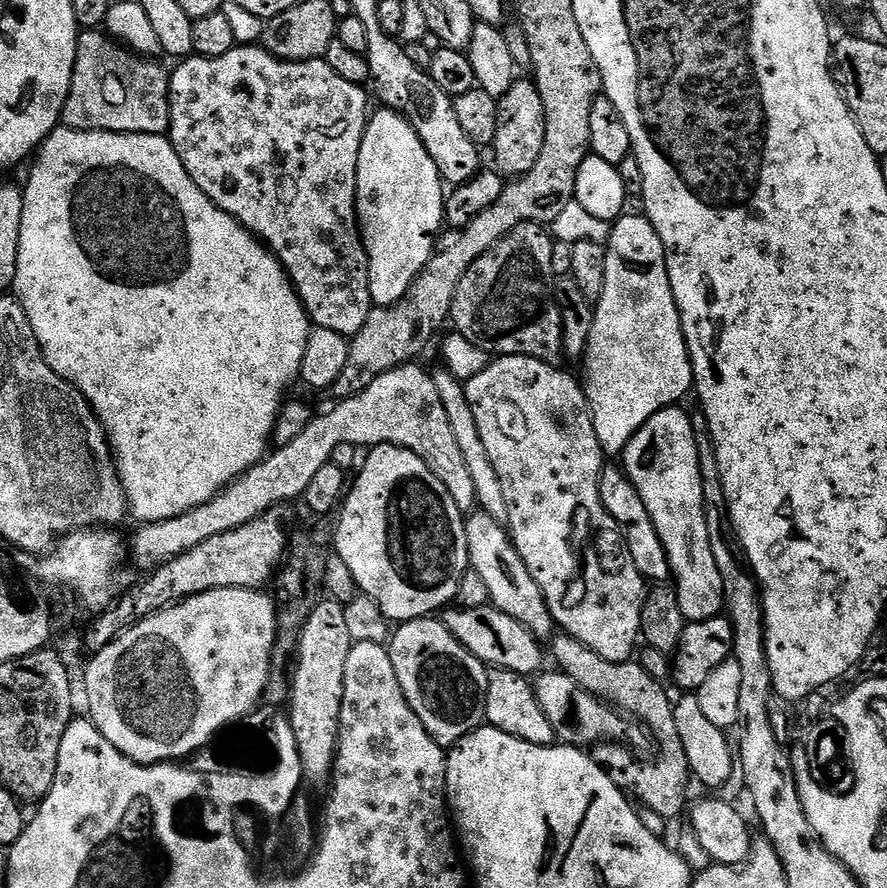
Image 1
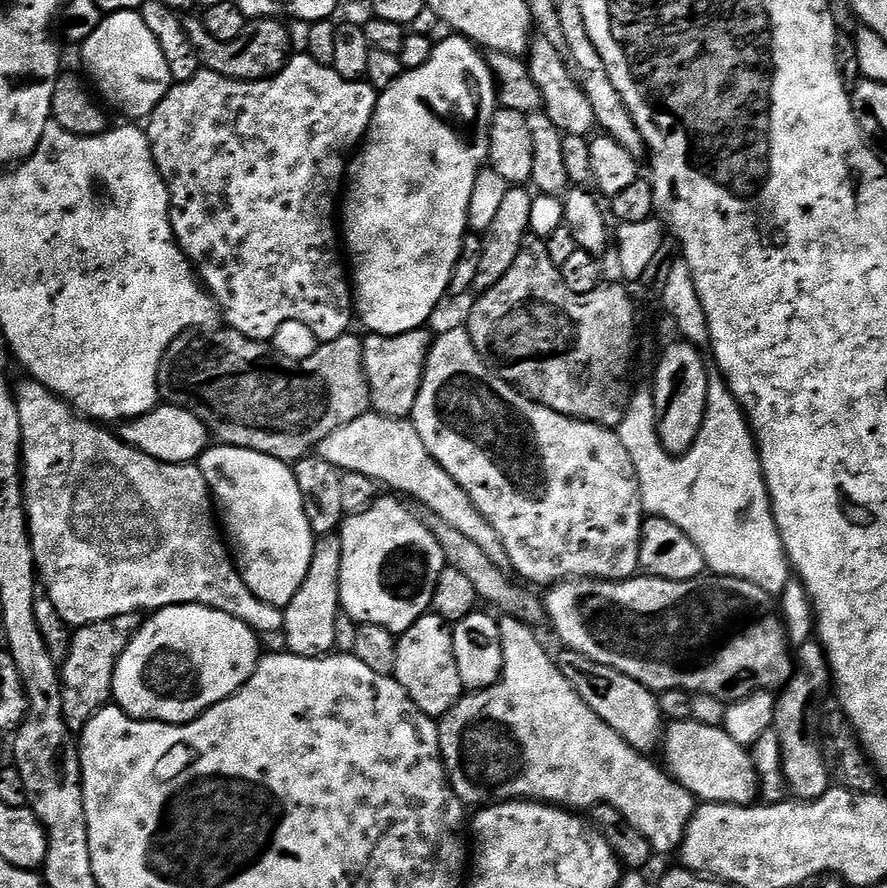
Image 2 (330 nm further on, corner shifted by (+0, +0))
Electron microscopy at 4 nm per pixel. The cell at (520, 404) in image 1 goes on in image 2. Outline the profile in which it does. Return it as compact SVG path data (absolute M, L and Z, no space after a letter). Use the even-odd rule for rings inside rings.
M467 327L452 328L449 332L444 332L441 336L437 335L433 339L432 349L428 351L426 358L422 386L418 390L418 402L414 402L410 419L412 425L418 430L418 438L422 438L426 450L430 450L434 462L438 462L438 466L442 466L442 470L446 470L446 474L450 474L450 478L454 478L454 482L458 482L458 486L462 486L462 490L470 494L470 502L478 506L482 518L486 518L490 526L498 530L498 538L502 538L502 546L506 546L511 571L516 571L517 577L525 576L520 578L527 581L529 585L551 586L569 578L630 580L641 571L640 532L644 528L646 513L644 504L640 501L640 483L636 477L634 462L630 462L630 454L626 454L626 446L622 446L619 431L603 428L601 424L575 420L566 414L558 414L521 394L485 364L472 344Z

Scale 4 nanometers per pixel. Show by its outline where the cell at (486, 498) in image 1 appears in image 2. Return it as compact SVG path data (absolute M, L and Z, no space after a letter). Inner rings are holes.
M501 615L502 674L494 686L461 696L458 703L439 717L440 742L445 769L454 794L472 810L506 800L535 800L569 810L591 810L595 804L609 804L650 842L653 853L675 853L684 841L688 823L698 807L695 796L673 780L659 763L634 750L566 682L559 663L544 649L531 624Z

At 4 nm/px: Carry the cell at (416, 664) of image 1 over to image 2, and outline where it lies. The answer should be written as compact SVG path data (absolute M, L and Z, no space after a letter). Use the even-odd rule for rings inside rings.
M435 614L418 618L418 622L410 626L410 630L399 633L396 645L398 646L398 662L395 677L406 690L406 694L410 694L418 710L424 711L428 716L439 718L447 714L466 692L462 686L462 678L458 678L458 662L454 658L454 642L449 621Z

